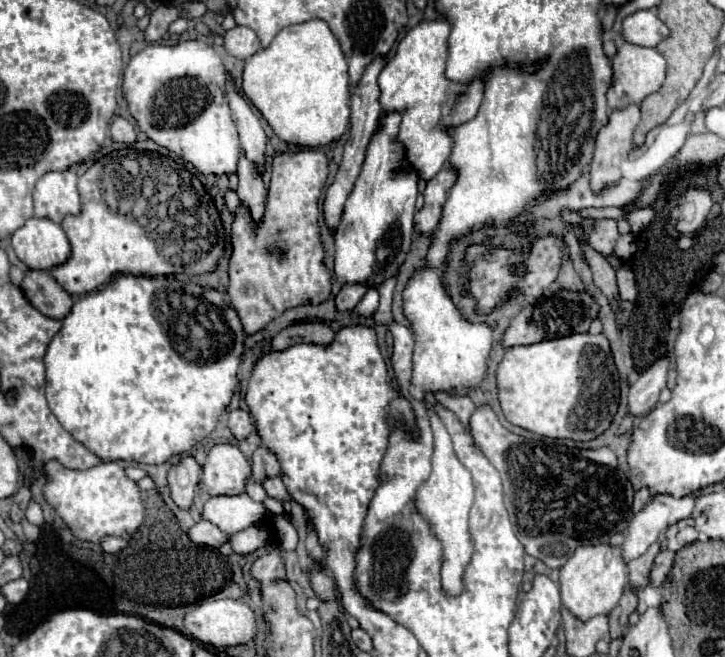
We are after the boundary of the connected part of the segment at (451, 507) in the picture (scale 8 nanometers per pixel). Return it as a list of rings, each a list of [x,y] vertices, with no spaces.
[[[430,412],[430,424],[434,432],[434,456],[432,456],[432,474],[428,482],[424,482],[418,488],[416,494],[416,508],[418,512],[432,524],[436,538],[444,546],[444,564],[442,564],[442,586],[446,594],[460,594],[462,584],[462,572],[472,556],[472,540],[468,532],[468,514],[474,504],[474,484],[470,472],[460,464],[460,460],[454,454],[452,440],[448,436],[446,426],[440,422],[440,418]]]

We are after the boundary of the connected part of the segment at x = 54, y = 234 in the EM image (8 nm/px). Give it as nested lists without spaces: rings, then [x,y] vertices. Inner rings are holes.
[[[30,218],[12,234],[16,256],[30,270],[52,270],[70,258],[70,242],[62,226],[46,218]]]

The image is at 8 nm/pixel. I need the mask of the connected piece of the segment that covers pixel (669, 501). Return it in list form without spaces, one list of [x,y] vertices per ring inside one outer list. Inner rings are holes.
[[[666,494],[654,496],[654,500],[650,500],[646,508],[630,520],[626,540],[622,544],[624,562],[642,556],[650,544],[660,540],[660,532],[664,532],[668,526],[690,518],[694,502],[696,494],[688,494],[684,498],[672,498]]]

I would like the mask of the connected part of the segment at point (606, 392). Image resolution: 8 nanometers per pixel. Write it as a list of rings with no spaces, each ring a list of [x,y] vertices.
[[[572,334],[532,346],[508,348],[496,368],[496,384],[498,400],[506,420],[546,438],[570,438],[576,442],[594,440],[610,428],[620,404],[620,374],[604,334]]]

